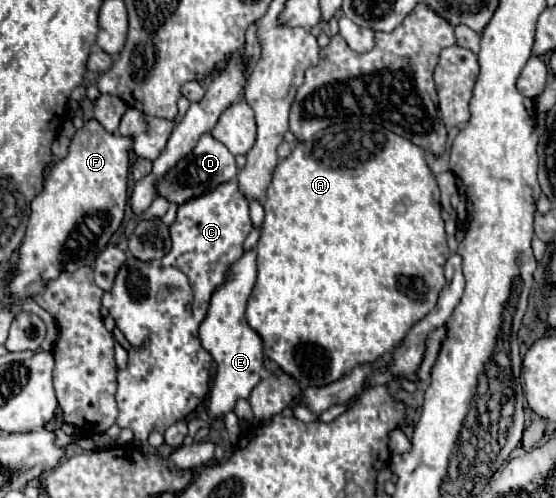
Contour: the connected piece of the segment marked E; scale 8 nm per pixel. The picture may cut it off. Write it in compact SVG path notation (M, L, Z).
M254 248L244 252L232 266L228 268L228 276L222 286L210 298L208 312L204 322L200 324L200 342L212 354L216 362L216 378L210 390L210 416L224 416L234 410L238 398L248 398L252 388L260 382L262 366L264 366L264 342L260 334L256 334L246 322L246 302L256 282L256 252Z

